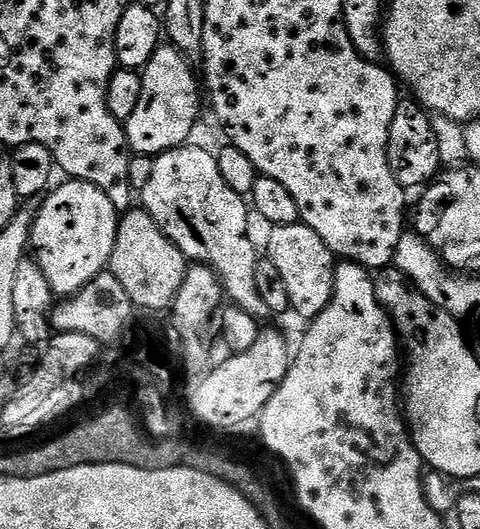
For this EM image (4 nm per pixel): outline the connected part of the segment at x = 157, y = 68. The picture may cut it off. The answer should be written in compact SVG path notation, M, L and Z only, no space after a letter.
M161 46L142 69L142 95L134 114L123 121L128 146L137 156L161 156L175 148L182 148L193 139L196 119L200 116L202 84L192 73L193 65L177 48Z

